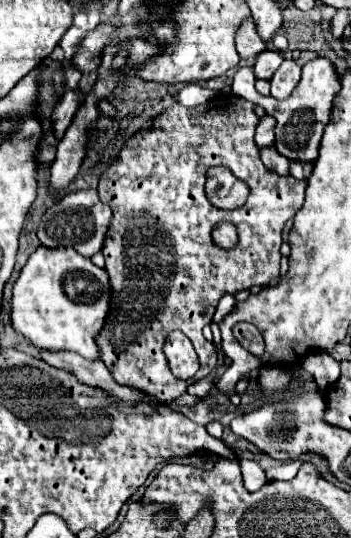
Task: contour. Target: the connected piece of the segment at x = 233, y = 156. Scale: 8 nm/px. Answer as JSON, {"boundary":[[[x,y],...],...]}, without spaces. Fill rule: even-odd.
{"boundary":[[[219,94],[203,106],[183,106],[173,102],[167,110],[155,116],[147,128],[133,134],[119,156],[107,166],[99,178],[99,198],[113,210],[109,230],[103,242],[105,270],[111,280],[111,306],[101,332],[95,336],[99,346],[99,358],[105,362],[113,378],[121,386],[153,394],[165,404],[173,402],[187,392],[189,384],[205,378],[217,364],[217,352],[211,342],[201,334],[203,326],[213,320],[217,302],[225,294],[237,294],[257,284],[267,284],[279,276],[279,248],[283,244],[283,228],[303,206],[305,184],[293,176],[275,176],[267,172],[259,160],[259,148],[255,148],[253,134],[259,124],[255,104],[235,94]],[[213,166],[229,168],[239,180],[249,186],[247,202],[237,210],[219,210],[205,196],[205,174]],[[231,220],[239,232],[237,248],[223,250],[213,244],[211,230],[215,222]],[[181,330],[191,338],[197,354],[201,356],[201,368],[191,380],[179,380],[171,374],[167,358],[163,354],[163,342],[167,332]]]}

